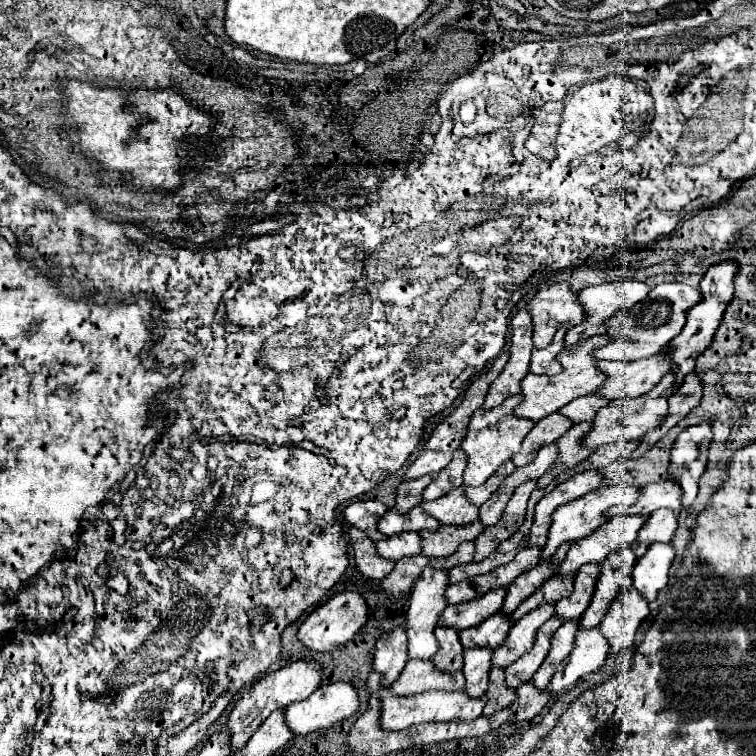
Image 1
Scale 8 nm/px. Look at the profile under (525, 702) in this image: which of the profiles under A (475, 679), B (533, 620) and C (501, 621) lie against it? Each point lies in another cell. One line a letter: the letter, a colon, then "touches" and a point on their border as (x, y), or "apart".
A: apart
B: apart
C: apart

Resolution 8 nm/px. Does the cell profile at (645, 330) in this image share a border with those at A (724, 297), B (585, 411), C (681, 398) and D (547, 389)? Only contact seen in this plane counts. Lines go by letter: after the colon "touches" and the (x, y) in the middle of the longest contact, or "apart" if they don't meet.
A: touches (685, 315)
B: apart
C: apart
D: touches (603, 346)

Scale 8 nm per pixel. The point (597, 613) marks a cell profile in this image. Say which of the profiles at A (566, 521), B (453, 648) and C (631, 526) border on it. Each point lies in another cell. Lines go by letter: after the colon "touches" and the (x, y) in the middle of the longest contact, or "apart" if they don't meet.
A: apart
B: apart
C: touches (615, 550)

